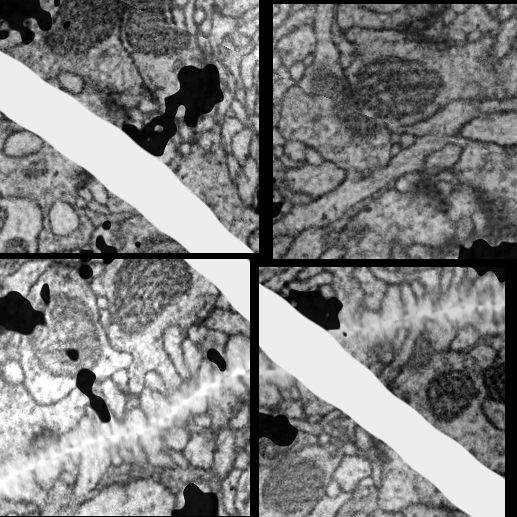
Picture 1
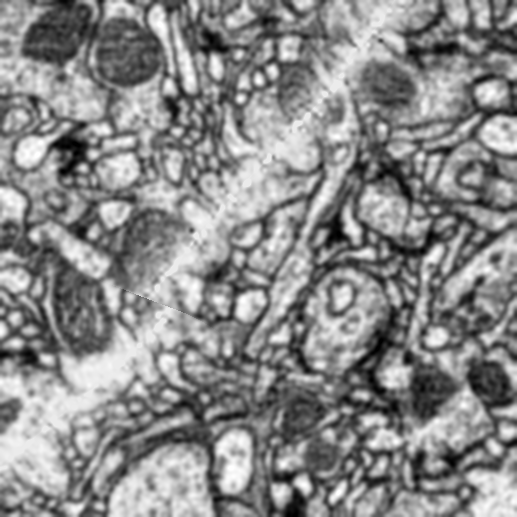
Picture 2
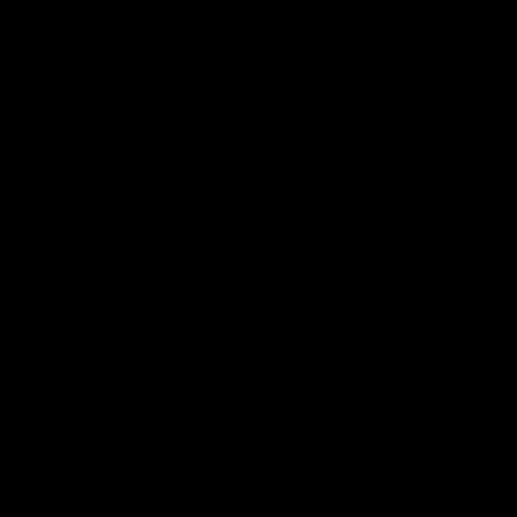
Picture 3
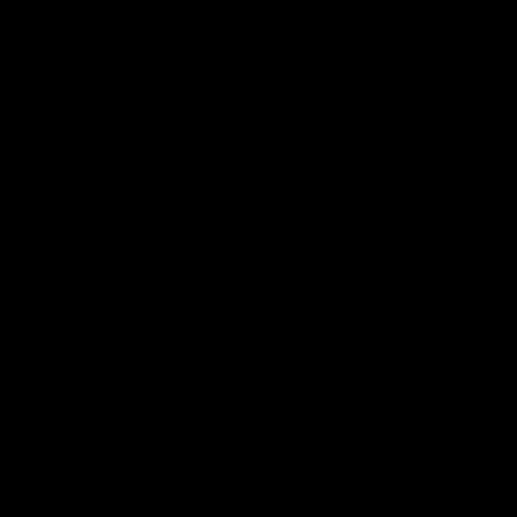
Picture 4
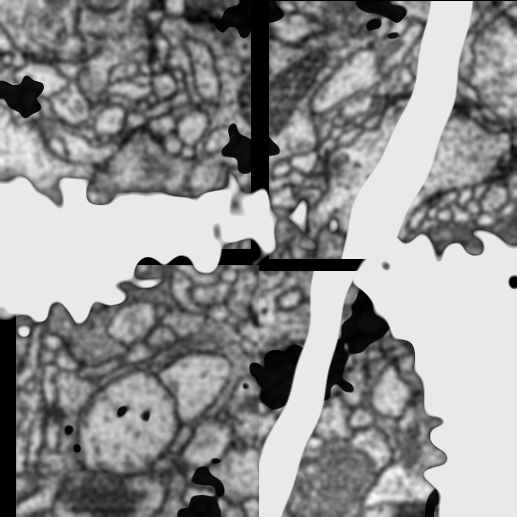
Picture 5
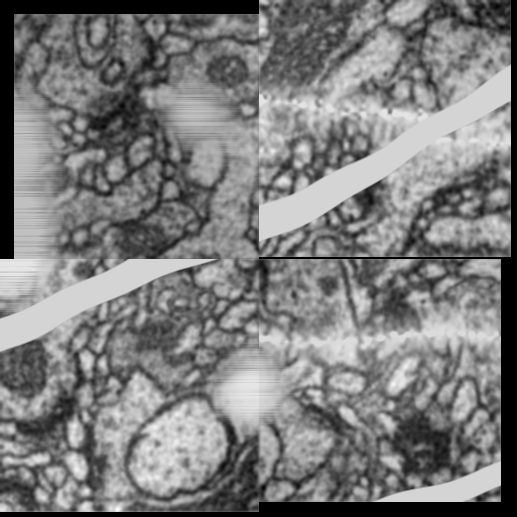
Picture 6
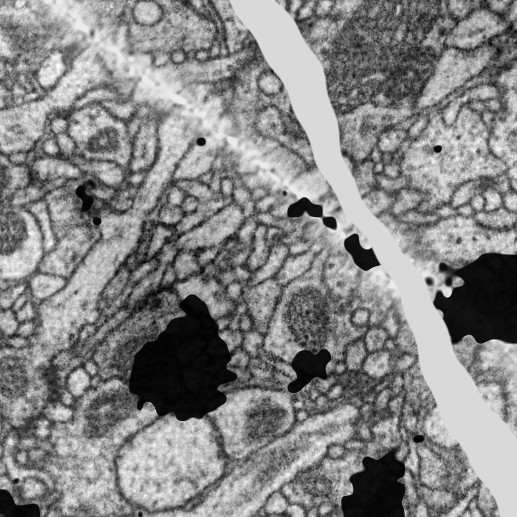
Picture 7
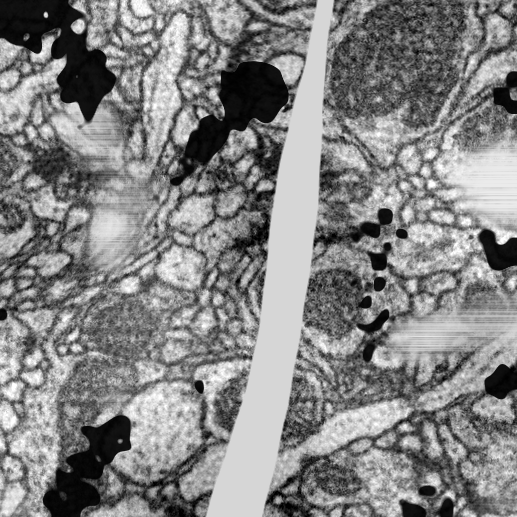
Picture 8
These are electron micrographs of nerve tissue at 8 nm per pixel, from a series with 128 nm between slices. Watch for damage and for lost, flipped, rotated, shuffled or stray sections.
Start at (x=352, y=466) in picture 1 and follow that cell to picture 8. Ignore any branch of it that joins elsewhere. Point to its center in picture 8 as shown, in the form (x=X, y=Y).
(x=498, y=410)

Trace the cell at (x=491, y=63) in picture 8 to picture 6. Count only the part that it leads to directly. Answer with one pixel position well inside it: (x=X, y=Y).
(x=375, y=60)

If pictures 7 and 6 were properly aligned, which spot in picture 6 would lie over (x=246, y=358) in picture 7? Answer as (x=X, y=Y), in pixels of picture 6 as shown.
(x=249, y=327)

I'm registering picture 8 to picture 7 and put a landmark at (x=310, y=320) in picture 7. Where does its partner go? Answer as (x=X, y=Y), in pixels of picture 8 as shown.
(x=332, y=311)

